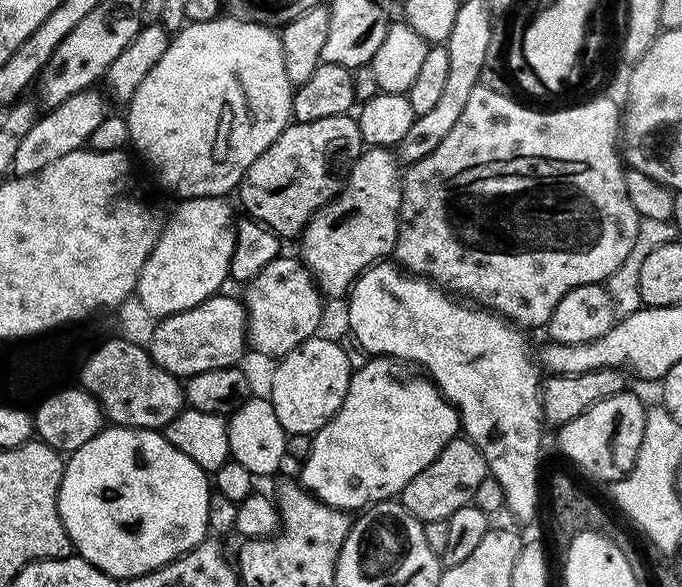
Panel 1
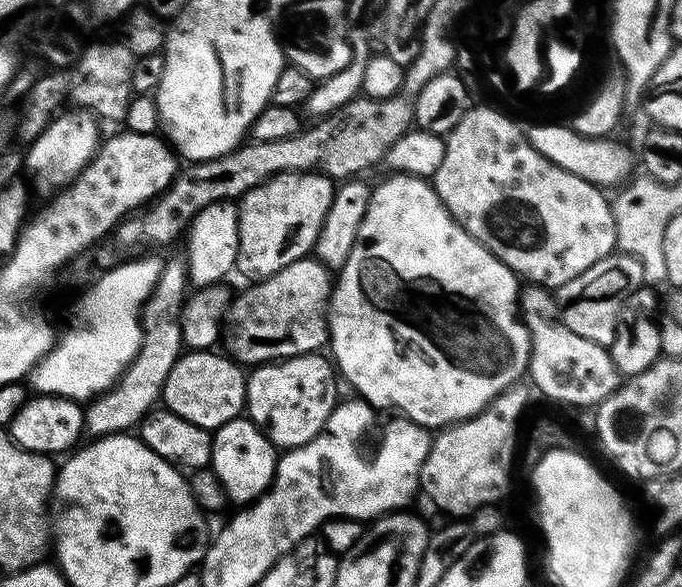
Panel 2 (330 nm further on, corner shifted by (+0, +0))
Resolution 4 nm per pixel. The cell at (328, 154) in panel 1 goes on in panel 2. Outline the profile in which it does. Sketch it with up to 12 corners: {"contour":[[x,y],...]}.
{"contour":[[282,172],[238,204],[236,268],[270,278],[316,247],[327,175]]}

